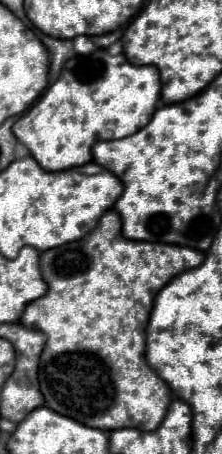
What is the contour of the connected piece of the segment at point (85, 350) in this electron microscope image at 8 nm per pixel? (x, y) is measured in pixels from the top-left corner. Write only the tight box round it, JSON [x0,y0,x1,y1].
[20,210,204,430]

